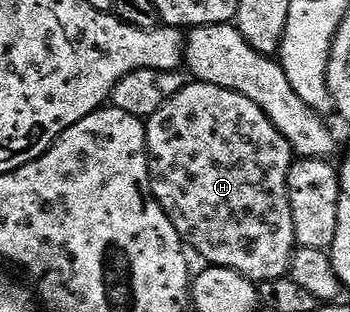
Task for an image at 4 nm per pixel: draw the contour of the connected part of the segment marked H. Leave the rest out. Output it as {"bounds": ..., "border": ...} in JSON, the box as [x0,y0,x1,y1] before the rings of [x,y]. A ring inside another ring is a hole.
{"bounds":[145,82,297,285],"border":[[[189,82],[176,96],[166,100],[161,106],[161,110],[146,117],[145,127],[147,129],[147,165],[151,171],[151,189],[161,210],[165,210],[169,222],[173,222],[184,245],[192,253],[195,251],[201,259],[207,260],[203,262],[208,265],[237,270],[245,278],[255,281],[256,285],[288,275],[291,271],[291,256],[297,247],[293,210],[289,202],[289,186],[287,185],[289,170],[293,163],[293,153],[289,142],[281,134],[281,130],[277,130],[277,126],[273,126],[273,122],[269,122],[269,118],[261,110],[261,106],[257,106],[257,102],[245,98],[245,94],[237,94],[233,90],[225,90],[221,86],[212,84]]]}

